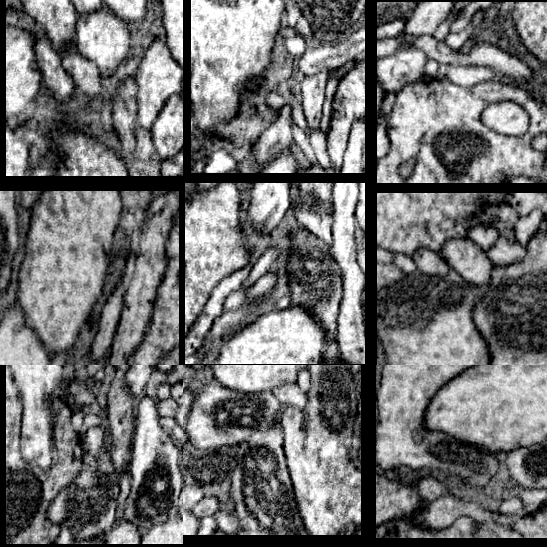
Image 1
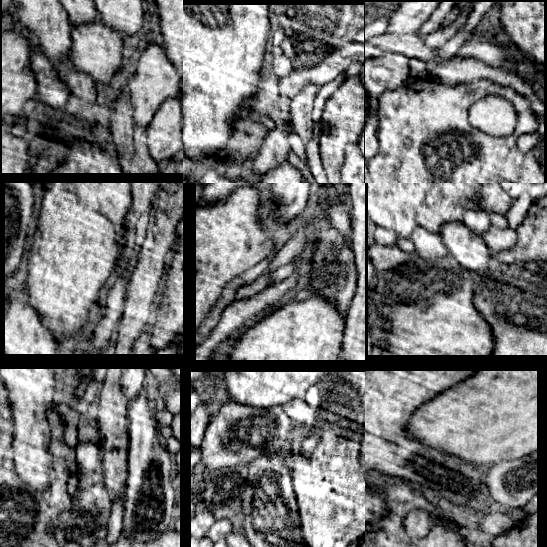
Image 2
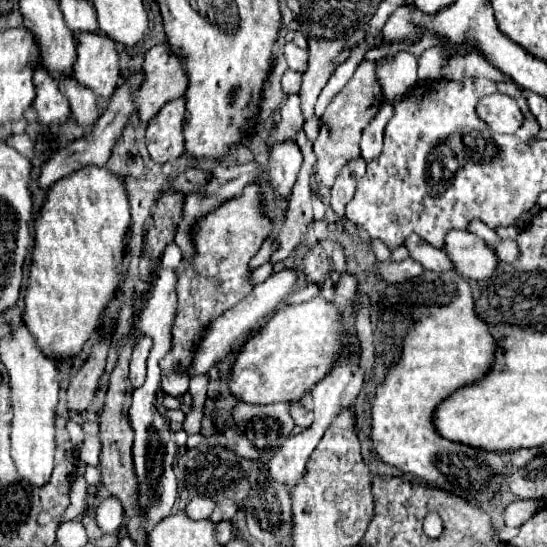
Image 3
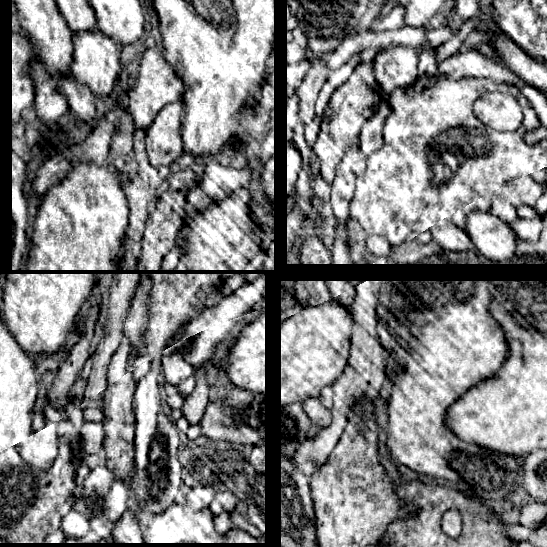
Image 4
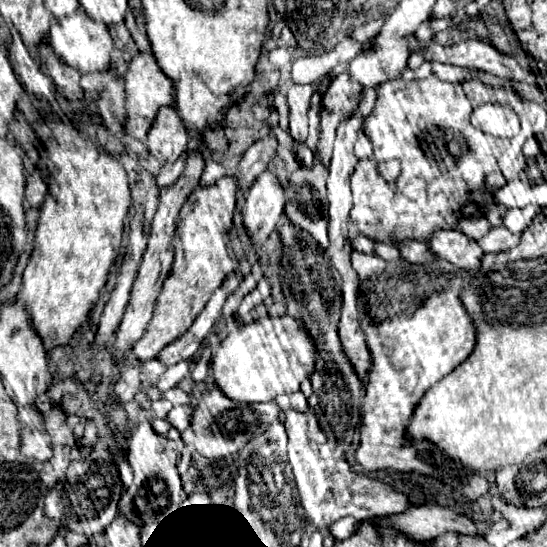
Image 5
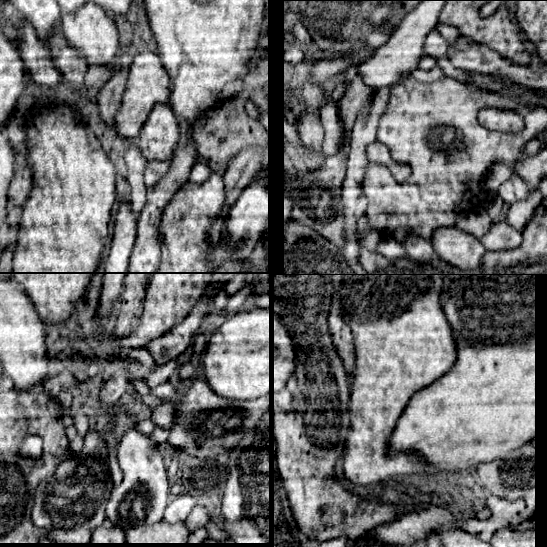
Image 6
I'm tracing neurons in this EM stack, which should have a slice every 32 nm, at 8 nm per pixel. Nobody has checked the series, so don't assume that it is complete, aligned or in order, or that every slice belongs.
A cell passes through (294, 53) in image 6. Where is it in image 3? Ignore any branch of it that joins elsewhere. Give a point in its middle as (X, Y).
(298, 60)

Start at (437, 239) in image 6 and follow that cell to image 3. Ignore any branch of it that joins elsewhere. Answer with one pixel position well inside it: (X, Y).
(475, 260)

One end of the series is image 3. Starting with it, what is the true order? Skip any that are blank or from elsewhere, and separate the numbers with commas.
3, 4, 2, 1, 5, 6

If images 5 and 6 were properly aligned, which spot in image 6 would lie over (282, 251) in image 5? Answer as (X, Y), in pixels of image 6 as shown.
(291, 252)

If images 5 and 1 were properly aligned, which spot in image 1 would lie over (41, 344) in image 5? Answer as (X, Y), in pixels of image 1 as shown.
(42, 342)

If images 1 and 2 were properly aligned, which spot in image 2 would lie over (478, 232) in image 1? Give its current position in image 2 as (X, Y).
(469, 216)

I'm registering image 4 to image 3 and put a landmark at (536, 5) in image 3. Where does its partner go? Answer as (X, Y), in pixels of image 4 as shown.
(537, 2)

